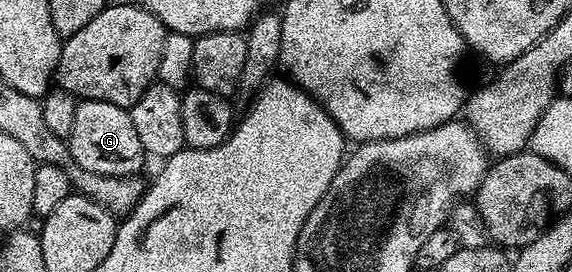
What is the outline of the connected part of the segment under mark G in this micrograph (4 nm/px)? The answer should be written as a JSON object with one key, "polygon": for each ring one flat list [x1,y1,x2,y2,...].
{"polygon":[[80,100,75,106,73,127,66,143,71,159,85,167,85,171,97,171,97,175,106,177,133,177,144,172,145,154,131,114,113,103]]}

